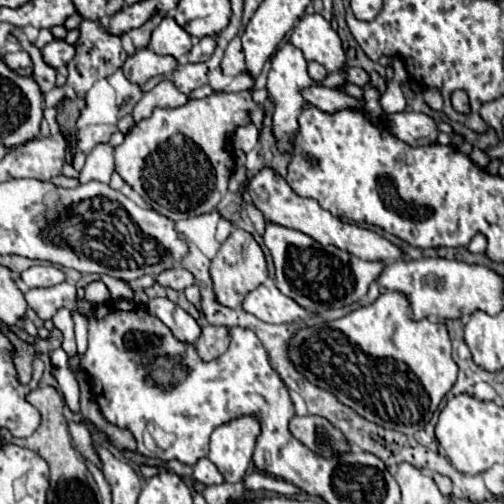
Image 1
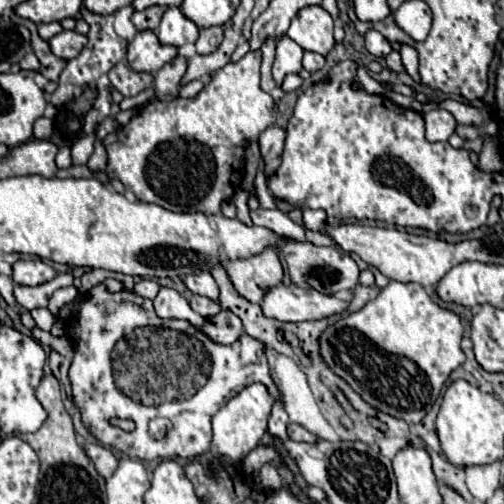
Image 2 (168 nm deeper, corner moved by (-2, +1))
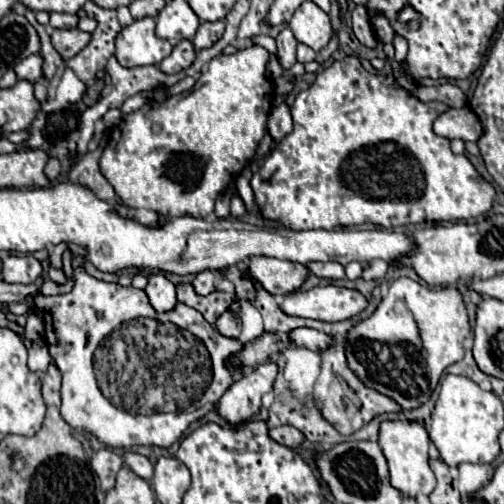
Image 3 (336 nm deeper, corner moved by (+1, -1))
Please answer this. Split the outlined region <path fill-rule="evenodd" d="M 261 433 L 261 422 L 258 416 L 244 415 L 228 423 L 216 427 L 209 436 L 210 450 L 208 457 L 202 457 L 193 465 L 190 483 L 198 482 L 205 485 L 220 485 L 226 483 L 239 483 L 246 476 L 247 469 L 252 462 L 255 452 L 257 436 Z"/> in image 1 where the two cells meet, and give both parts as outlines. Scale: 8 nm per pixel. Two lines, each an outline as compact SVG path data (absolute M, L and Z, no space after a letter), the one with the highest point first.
M244 415L237 417L228 423L216 427L209 436L210 450L208 459L212 461L219 472L222 473L226 483L239 483L246 476L247 469L252 462L253 453L255 452L257 436L261 433L261 422L258 416Z
M202 457L192 467L193 473L190 483L198 482L209 486L220 485L225 482L225 478L223 478L222 473L219 472L219 468L217 468L208 457Z

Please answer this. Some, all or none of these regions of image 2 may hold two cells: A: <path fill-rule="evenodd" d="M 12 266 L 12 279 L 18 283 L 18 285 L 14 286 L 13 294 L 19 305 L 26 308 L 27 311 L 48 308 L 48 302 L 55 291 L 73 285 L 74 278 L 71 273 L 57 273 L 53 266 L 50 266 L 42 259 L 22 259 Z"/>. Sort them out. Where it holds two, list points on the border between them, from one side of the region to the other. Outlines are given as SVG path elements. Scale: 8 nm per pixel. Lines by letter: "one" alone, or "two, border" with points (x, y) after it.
A: two, border (58, 273), (52, 279), (39, 285), (18, 285)

